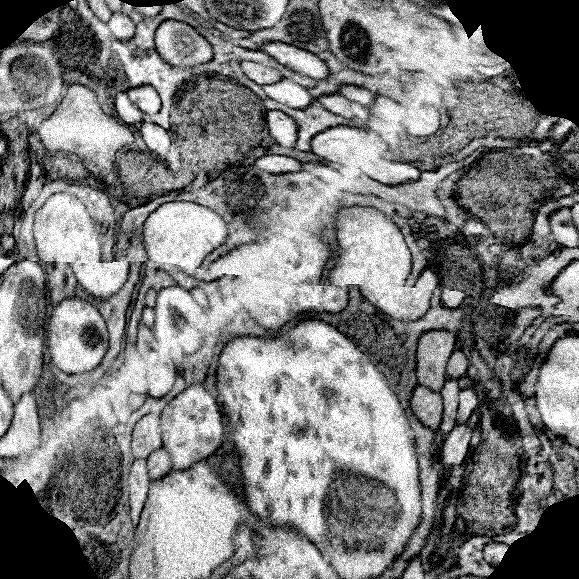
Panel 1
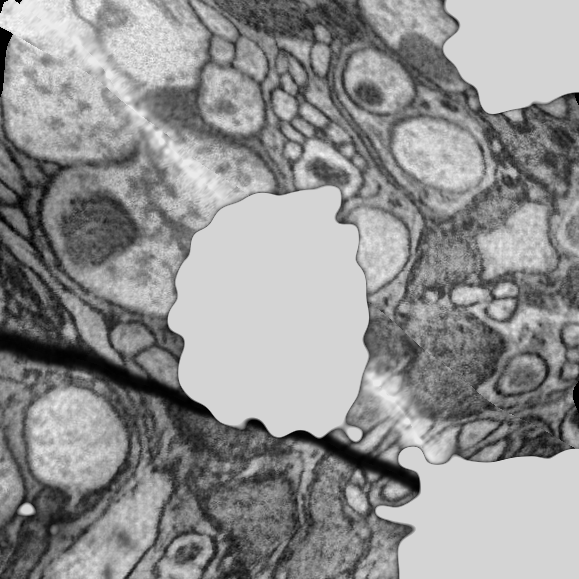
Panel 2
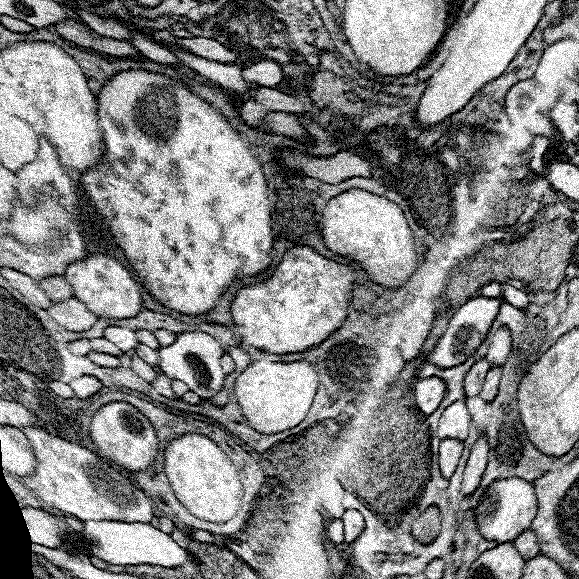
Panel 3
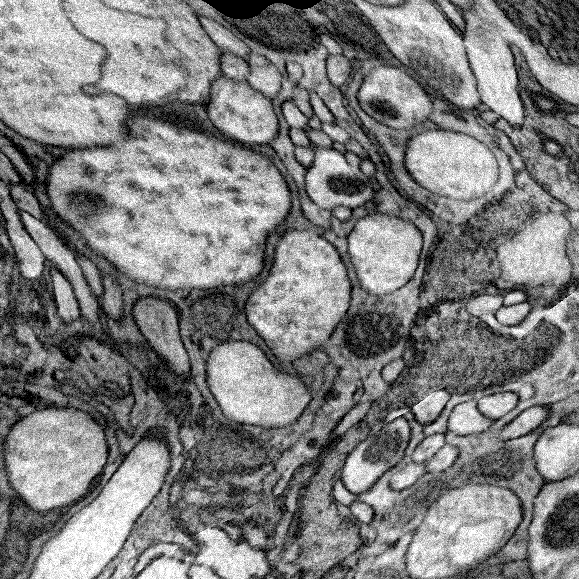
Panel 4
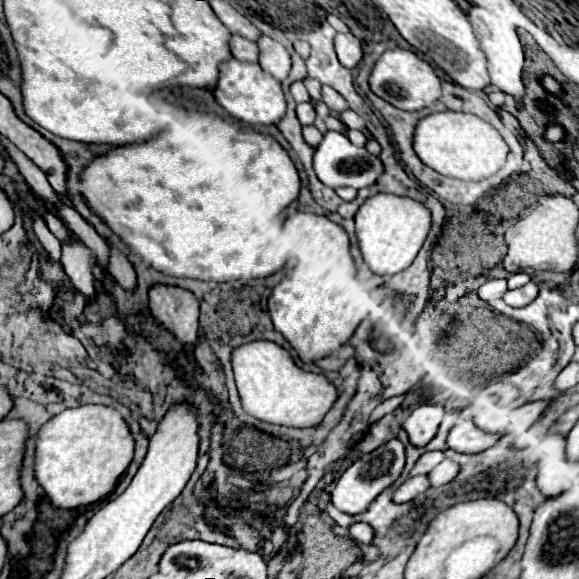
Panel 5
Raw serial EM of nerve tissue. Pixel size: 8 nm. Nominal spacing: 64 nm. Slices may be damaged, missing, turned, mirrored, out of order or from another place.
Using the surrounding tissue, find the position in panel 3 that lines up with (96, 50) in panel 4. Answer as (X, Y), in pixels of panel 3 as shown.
(9, 163)

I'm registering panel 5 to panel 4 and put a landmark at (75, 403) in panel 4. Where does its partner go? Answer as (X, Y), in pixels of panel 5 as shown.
(97, 400)

